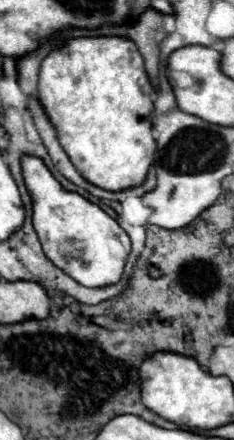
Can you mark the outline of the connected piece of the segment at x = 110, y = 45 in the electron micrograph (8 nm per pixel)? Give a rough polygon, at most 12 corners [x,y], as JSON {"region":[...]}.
{"region":[[76,38],[38,100],[76,170],[144,184],[156,140],[136,44]]}

